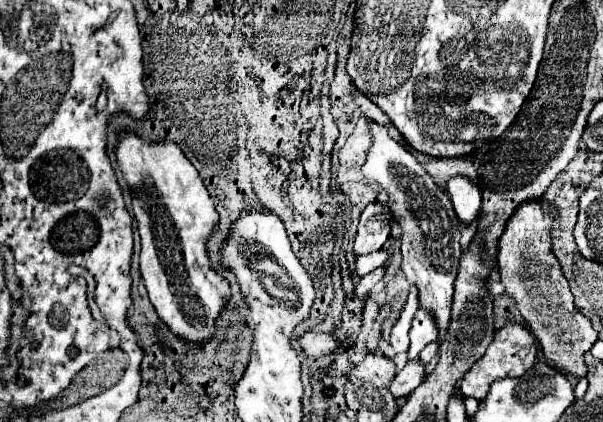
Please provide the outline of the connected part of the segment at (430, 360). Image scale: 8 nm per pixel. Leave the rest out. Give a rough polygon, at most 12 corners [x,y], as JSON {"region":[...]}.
{"region":[[431,342],[421,350],[419,358],[433,370],[439,354],[439,342]]}

